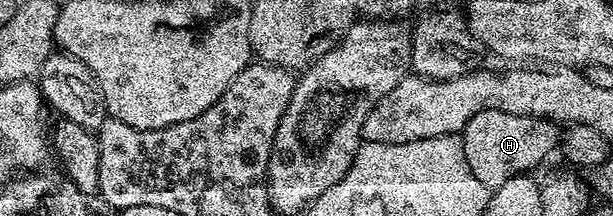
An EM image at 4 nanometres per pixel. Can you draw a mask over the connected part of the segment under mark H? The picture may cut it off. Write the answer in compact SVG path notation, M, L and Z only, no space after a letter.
M480 111L468 119L462 128L461 138L464 155L468 159L468 167L484 183L487 191L504 187L508 179L529 174L550 152L560 145L560 129L552 121L542 117L525 117L524 115L508 115L508 111Z

